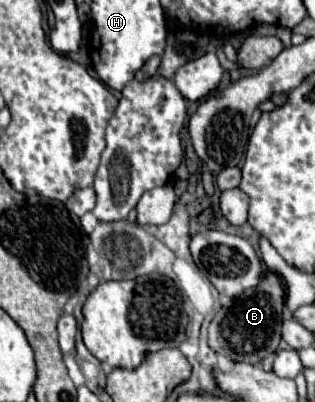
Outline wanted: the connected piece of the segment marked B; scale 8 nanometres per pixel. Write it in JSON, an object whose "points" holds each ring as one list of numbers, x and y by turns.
{"points":[[268,271,258,287,242,293,232,301,232,305,222,307,210,323,208,345,218,355,242,363,260,363,270,353,278,349,280,329,282,329,282,307,284,307,284,287,276,273]]}

